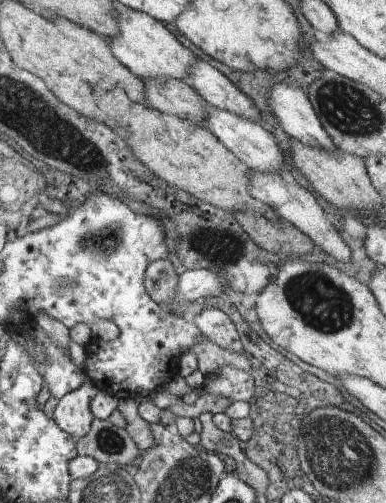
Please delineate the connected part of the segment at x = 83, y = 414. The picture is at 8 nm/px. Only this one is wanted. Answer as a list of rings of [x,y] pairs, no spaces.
[[[90,379],[79,387],[64,395],[57,403],[53,420],[59,429],[72,435],[74,439],[85,437],[91,431],[94,413],[91,413],[91,401],[97,395],[95,383]]]

